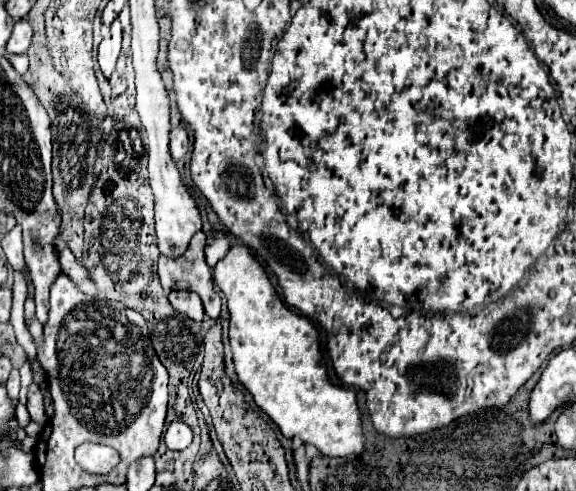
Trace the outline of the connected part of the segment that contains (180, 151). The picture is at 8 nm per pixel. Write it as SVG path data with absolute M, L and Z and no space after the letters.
M172 128L170 132L170 154L172 160L178 162L180 158L184 158L188 152L188 132L184 128Z

